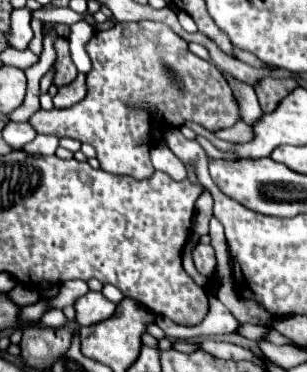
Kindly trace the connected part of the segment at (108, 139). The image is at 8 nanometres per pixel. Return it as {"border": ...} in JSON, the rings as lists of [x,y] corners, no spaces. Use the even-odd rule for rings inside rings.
{"border":[[[139,21],[139,23],[115,23],[113,29],[97,31],[91,41],[85,47],[91,61],[92,68],[86,75],[87,95],[83,101],[69,109],[51,109],[39,113],[33,113],[29,119],[29,125],[37,133],[55,135],[55,137],[71,137],[81,143],[89,143],[95,147],[99,155],[101,169],[113,175],[131,175],[131,177],[149,177],[155,169],[149,161],[149,143],[153,141],[153,121],[149,121],[149,109],[153,111],[157,121],[163,125],[181,125],[183,121],[195,121],[203,125],[207,131],[219,131],[233,127],[239,117],[239,105],[223,79],[223,75],[209,63],[199,59],[187,49],[187,41],[183,41],[173,29],[165,23],[157,21]],[[163,63],[167,63],[171,69],[177,71],[181,77],[185,89],[177,91],[177,87],[171,83],[169,75],[163,71]]]}

